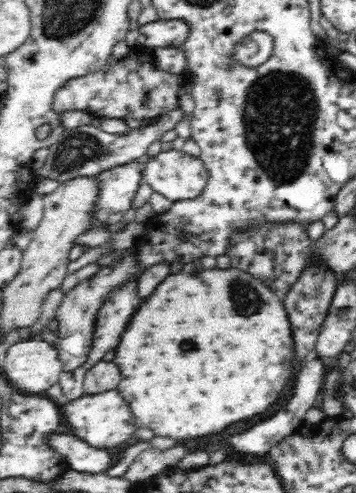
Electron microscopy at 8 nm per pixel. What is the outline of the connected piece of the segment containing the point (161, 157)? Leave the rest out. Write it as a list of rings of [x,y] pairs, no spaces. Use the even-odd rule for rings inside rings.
[[[174,149],[162,151],[142,163],[142,173],[143,181],[154,192],[172,202],[202,195],[210,180],[210,173],[200,157]]]

